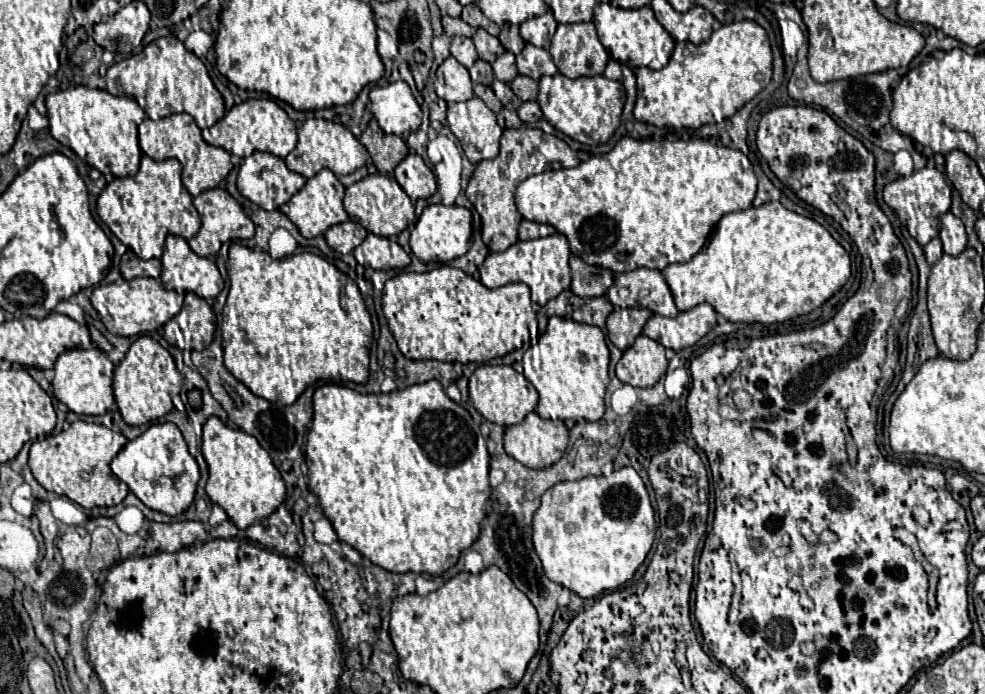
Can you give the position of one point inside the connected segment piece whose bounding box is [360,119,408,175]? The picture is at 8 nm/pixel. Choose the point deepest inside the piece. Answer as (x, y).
(387, 151)

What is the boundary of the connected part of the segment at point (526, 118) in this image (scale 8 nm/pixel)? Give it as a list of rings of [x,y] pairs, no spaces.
[[[526,101],[526,103],[522,103],[520,109],[518,109],[518,117],[520,117],[526,125],[532,125],[532,123],[536,123],[538,119],[542,119],[542,111],[540,111],[540,107],[538,107],[536,101]]]

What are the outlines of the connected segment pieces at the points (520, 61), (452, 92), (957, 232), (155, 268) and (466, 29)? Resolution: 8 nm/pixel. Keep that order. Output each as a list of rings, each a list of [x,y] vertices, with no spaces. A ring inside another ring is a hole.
[[[526,43],[522,53],[516,57],[516,65],[518,65],[520,75],[532,77],[534,81],[538,81],[542,75],[556,73],[556,65],[552,61],[552,55],[546,49],[534,47],[530,43]]]
[[[448,57],[436,71],[434,79],[436,95],[444,99],[446,103],[456,103],[456,101],[468,101],[474,97],[472,93],[472,81],[470,73],[464,65],[460,65],[454,57]]]
[[[946,213],[942,217],[942,229],[940,229],[940,241],[944,245],[946,255],[960,255],[966,249],[966,231],[964,223],[954,217],[952,213]]]
[[[128,249],[122,255],[120,261],[120,271],[124,275],[124,279],[134,279],[134,277],[152,277],[152,279],[160,279],[160,261],[158,259],[140,259],[136,257],[136,253],[132,249]]]
[[[442,17],[442,27],[448,37],[472,37],[476,33],[474,27],[464,23],[462,19],[452,19],[452,17]]]

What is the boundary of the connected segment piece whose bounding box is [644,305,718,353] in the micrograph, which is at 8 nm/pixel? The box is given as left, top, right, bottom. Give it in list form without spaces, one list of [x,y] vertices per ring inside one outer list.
[[[696,305],[690,311],[678,313],[674,319],[652,315],[644,325],[644,335],[678,353],[700,341],[716,325],[716,317],[710,305]]]

